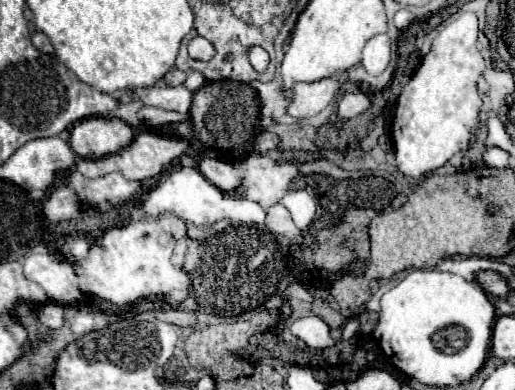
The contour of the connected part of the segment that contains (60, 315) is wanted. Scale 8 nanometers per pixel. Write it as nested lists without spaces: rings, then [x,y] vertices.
[[[53,303],[41,306],[36,311],[39,322],[51,329],[58,329],[64,324],[64,310],[60,305]]]

